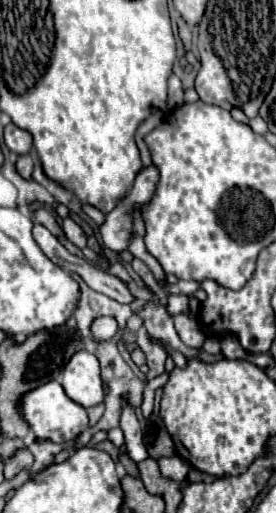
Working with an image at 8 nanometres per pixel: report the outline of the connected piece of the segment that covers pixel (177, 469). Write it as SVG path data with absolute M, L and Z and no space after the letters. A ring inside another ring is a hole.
M178 456L160 458L158 464L160 464L160 472L162 472L164 478L186 480L186 476L188 476L188 464L182 458L178 458Z

